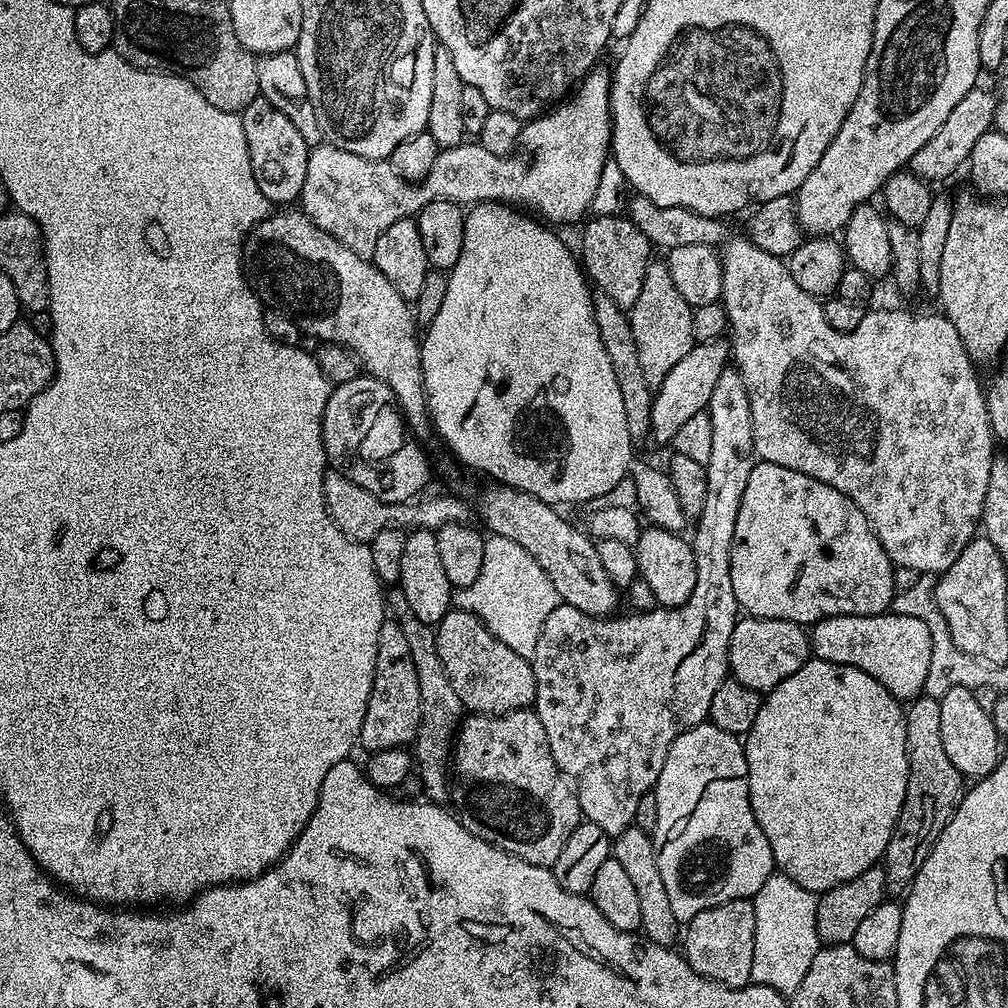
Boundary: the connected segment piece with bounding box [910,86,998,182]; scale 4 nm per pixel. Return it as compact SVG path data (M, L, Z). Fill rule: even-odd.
M983 86L970 89L966 98L962 98L962 102L950 110L950 118L938 126L938 134L934 134L934 138L930 138L930 142L926 142L918 154L914 154L910 161L910 171L925 182L933 182L932 180L944 180L947 176L954 175L963 164L965 167L974 150L974 142L978 142L978 138L982 138L982 134L993 127L997 99L997 93L987 92Z

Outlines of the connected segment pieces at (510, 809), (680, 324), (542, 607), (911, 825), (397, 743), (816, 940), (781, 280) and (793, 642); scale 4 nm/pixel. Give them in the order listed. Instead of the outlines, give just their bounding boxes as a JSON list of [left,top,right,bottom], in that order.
[[450,708,582,869],[628,262,693,390],[454,535,561,658],[882,694,966,894],[358,618,419,754],[751,870,821,994],[719,238,996,576],[728,615,810,694]]

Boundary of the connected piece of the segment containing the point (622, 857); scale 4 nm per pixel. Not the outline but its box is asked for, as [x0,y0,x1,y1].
[611,827,682,948]

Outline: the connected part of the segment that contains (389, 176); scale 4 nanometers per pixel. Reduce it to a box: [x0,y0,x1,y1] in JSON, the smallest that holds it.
[298,66,612,258]

